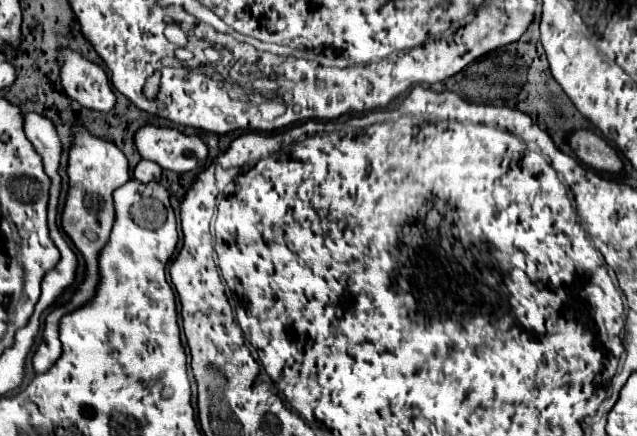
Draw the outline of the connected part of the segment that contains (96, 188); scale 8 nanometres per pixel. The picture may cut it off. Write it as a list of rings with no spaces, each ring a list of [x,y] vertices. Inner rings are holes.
[[[74,125],[72,127],[72,145],[68,149],[68,195],[66,195],[66,205],[62,211],[62,229],[68,233],[68,237],[72,239],[74,247],[82,253],[84,263],[86,263],[86,275],[82,279],[82,283],[78,285],[76,293],[70,297],[68,303],[64,303],[62,307],[56,307],[54,311],[48,313],[46,323],[44,323],[44,331],[42,331],[42,343],[38,345],[34,357],[32,357],[32,367],[36,373],[46,373],[52,363],[60,357],[60,339],[58,339],[58,323],[60,319],[82,307],[84,303],[88,303],[94,297],[96,285],[98,285],[98,253],[100,249],[108,243],[110,237],[110,229],[114,225],[114,205],[112,205],[112,191],[118,189],[120,185],[124,185],[130,175],[128,175],[128,159],[124,157],[124,153],[110,141],[104,141],[92,133],[88,133],[84,127]]]

